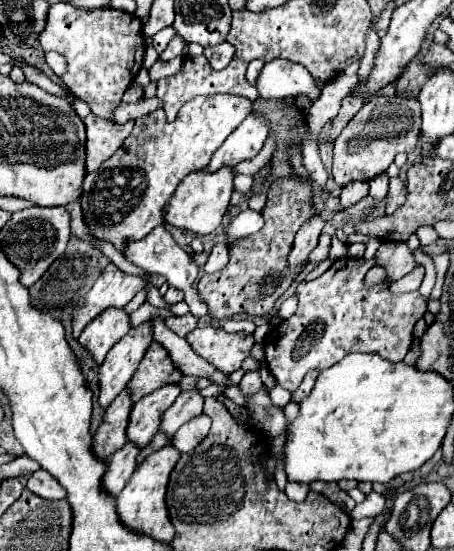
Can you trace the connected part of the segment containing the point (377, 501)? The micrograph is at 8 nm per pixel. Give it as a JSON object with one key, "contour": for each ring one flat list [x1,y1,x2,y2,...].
{"contour":[[370,492,362,504,356,504,352,518,364,518,364,516,378,516,384,510,384,496]]}

